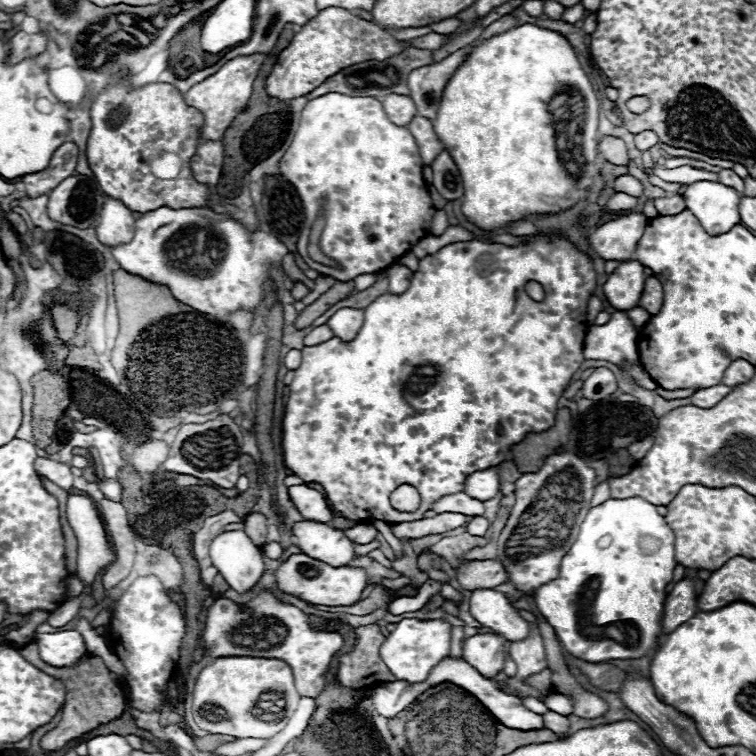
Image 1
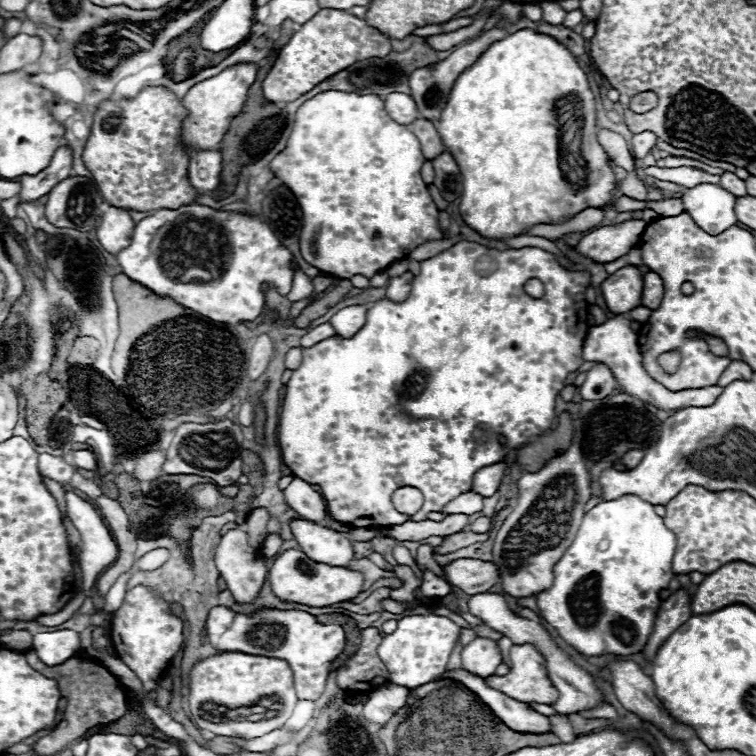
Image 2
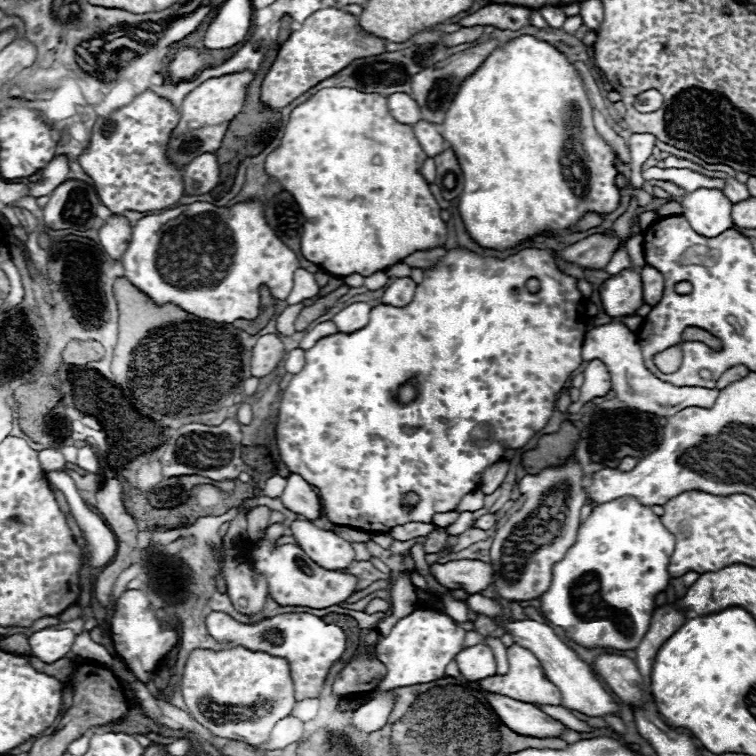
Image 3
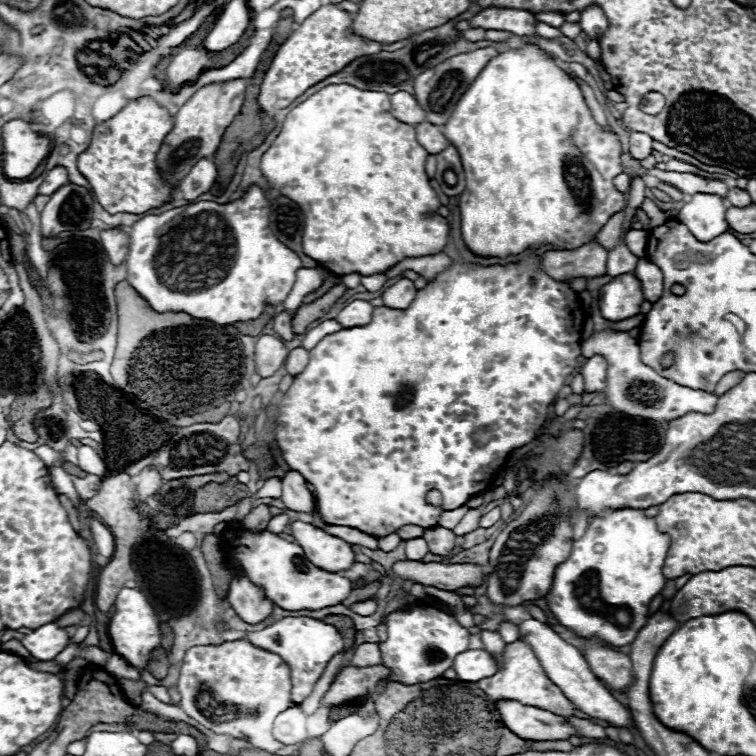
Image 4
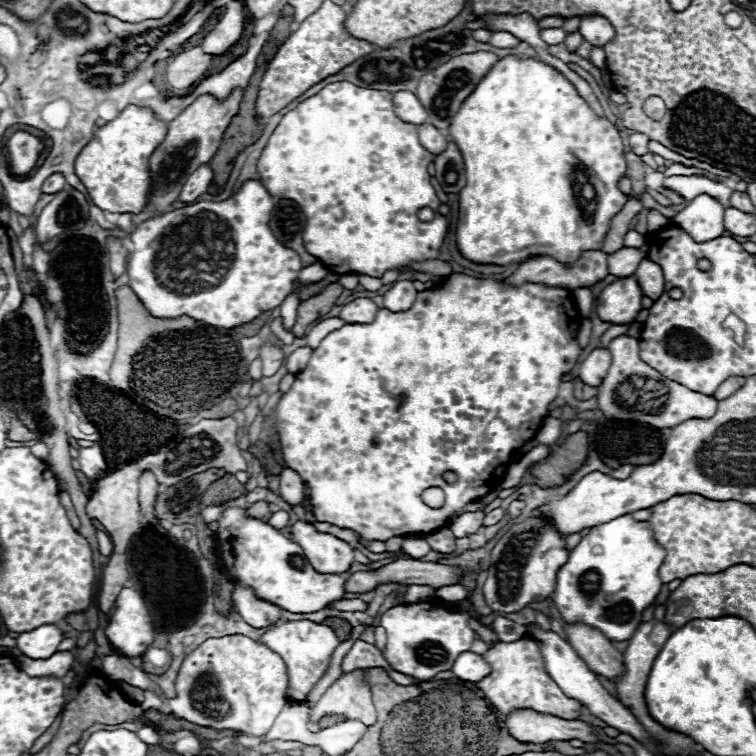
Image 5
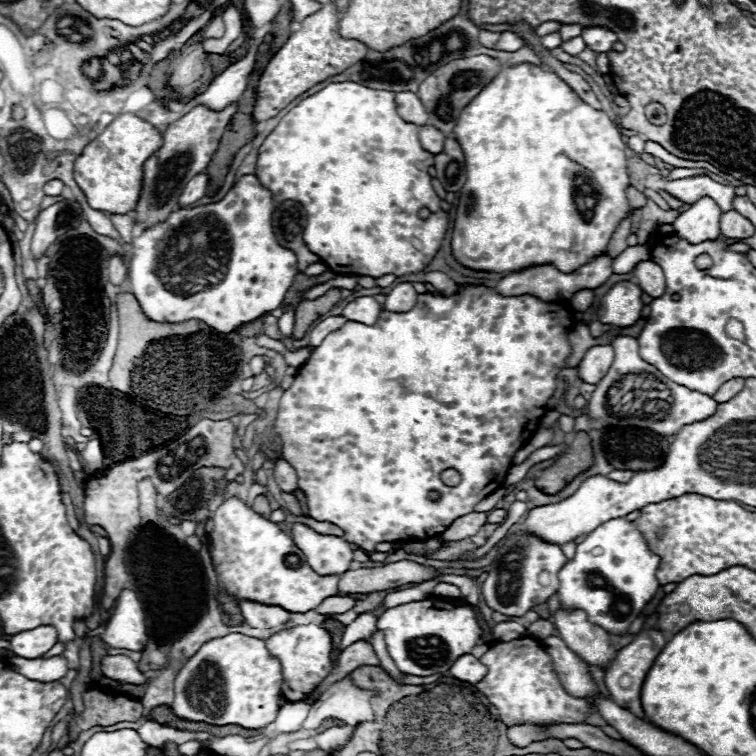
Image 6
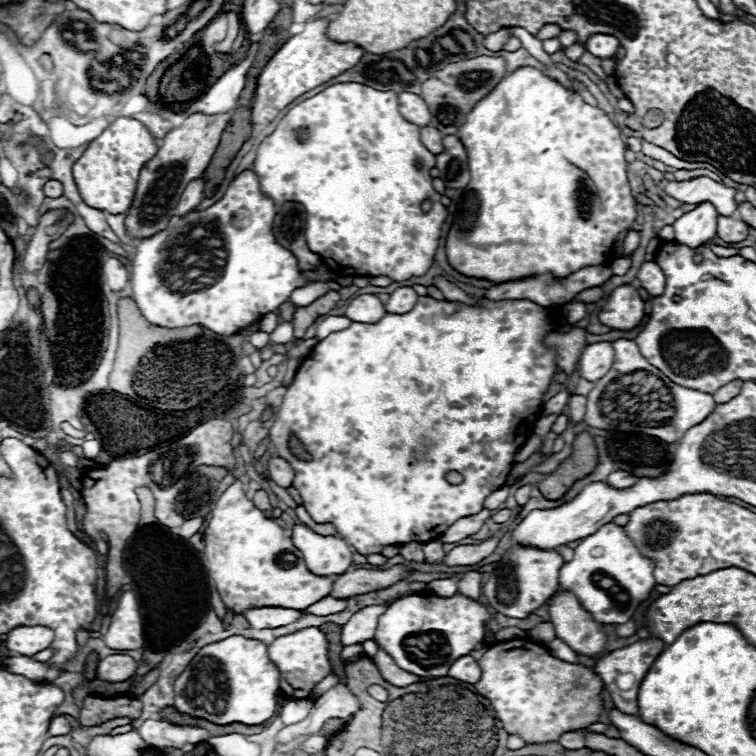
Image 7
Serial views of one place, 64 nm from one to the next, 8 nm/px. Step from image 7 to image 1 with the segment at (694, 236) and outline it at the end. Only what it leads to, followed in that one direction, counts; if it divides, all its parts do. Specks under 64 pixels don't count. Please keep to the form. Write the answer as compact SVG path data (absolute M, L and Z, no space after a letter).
M702 180L690 184L682 196L686 208L712 236L724 234L732 226L740 224L740 214L738 214L740 194L734 188L728 188L720 182Z

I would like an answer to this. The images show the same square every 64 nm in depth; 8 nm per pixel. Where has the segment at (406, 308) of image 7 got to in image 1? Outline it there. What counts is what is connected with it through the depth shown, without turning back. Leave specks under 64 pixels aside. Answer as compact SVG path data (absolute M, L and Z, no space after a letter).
M394 264L390 268L386 268L386 274L388 274L388 292L390 294L402 294L408 290L410 286L410 280L412 280L412 270L408 270L406 266L400 266L400 264Z

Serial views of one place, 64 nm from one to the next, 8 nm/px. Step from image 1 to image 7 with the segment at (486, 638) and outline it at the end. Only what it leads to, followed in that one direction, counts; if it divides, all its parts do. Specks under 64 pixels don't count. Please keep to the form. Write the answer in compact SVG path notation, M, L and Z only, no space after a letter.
M462 656L450 666L448 676L468 682L468 684L476 684L480 680L480 666L472 656Z

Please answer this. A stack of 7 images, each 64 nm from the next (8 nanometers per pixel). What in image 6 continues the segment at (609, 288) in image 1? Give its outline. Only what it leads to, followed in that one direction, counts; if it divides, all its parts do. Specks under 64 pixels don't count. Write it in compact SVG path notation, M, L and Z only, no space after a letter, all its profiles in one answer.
M632 282L614 284L608 294L602 298L598 308L598 320L602 324L612 324L618 328L628 328L636 324L642 316L642 300L640 286Z

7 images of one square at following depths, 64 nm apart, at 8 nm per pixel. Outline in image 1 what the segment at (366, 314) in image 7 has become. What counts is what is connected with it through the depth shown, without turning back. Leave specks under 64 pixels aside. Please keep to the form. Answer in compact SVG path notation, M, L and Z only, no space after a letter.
M342 308L328 320L334 336L342 338L344 342L354 340L358 330L364 324L364 310L362 308Z

